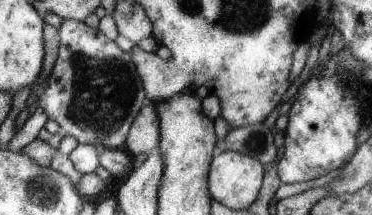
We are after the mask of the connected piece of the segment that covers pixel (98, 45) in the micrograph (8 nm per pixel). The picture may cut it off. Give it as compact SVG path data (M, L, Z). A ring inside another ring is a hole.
M73 19L62 20L58 28L60 38L59 53L47 78L48 85L39 98L39 104L44 108L50 120L56 121L62 136L76 138L78 143L104 146L110 149L126 147L127 137L130 135L131 125L143 107L148 104L143 83L137 73L132 56L123 52L114 41L108 40L102 32L92 29L83 21Z

